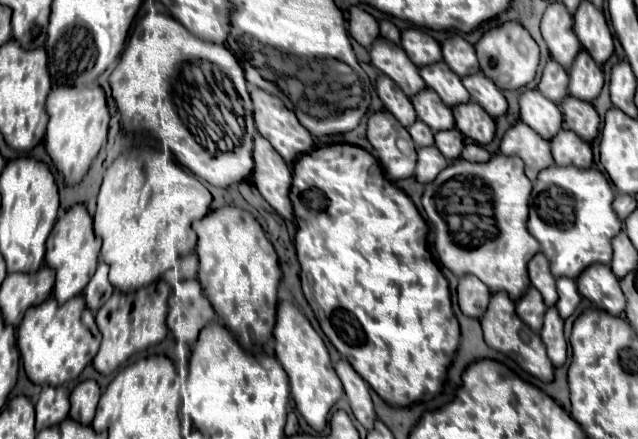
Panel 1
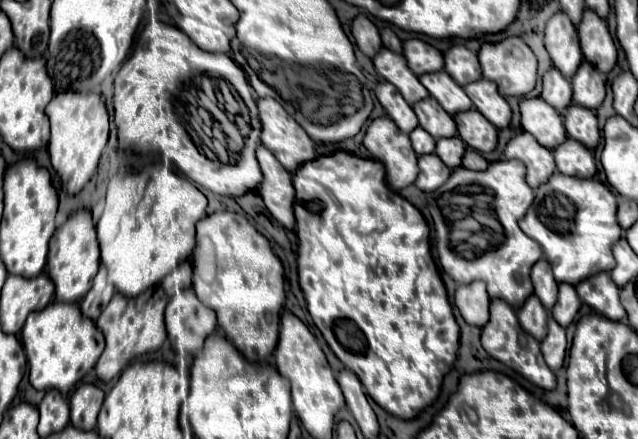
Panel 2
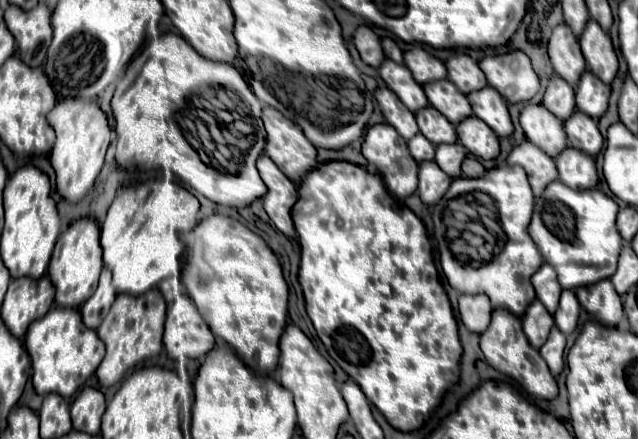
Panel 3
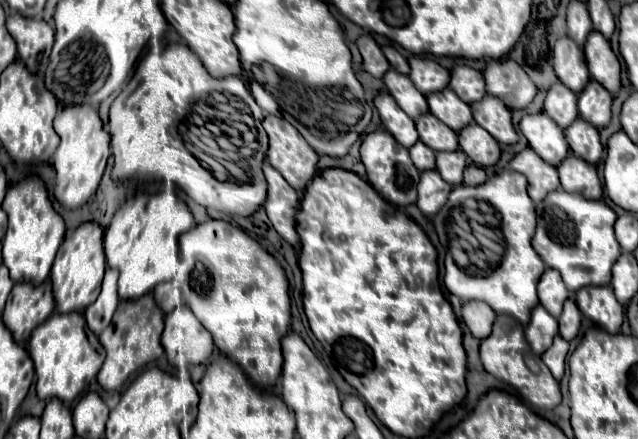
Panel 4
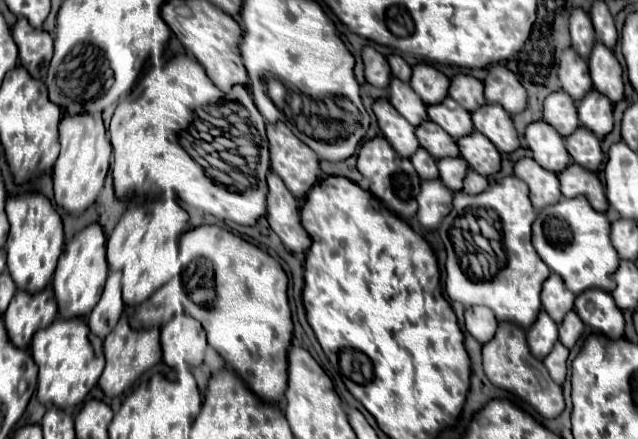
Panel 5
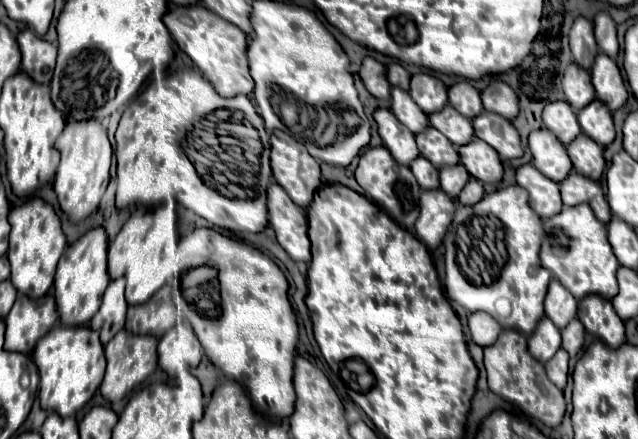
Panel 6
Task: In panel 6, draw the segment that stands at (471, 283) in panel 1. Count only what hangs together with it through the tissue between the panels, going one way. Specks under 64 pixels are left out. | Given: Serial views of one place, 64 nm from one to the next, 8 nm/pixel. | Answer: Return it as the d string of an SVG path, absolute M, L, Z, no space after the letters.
M472 312L468 316L468 328L472 334L472 340L480 346L488 346L494 344L502 332L502 326L488 314L488 312Z

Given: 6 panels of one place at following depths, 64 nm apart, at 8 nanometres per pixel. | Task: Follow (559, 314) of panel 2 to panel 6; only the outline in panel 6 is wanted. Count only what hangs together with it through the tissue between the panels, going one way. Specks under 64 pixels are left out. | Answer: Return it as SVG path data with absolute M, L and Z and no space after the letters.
M578 318L570 320L570 324L566 328L560 330L562 332L562 348L570 354L570 356L576 356L576 352L582 348L584 344L584 326L580 324Z

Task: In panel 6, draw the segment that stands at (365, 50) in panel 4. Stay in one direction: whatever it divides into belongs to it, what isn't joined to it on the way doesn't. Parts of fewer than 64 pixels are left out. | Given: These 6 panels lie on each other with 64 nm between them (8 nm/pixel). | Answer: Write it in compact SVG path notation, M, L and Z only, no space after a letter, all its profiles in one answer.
M372 56L364 58L360 66L360 78L364 80L368 92L374 94L376 98L384 98L384 100L390 98L390 82L386 78L386 68L376 58Z

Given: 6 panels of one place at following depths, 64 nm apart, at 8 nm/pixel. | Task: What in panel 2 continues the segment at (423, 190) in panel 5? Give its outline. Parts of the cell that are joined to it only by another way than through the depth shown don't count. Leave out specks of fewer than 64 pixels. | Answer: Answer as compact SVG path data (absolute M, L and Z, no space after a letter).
M424 154L418 156L418 178L416 178L416 186L424 192L434 192L440 184L444 184L444 176L448 176L448 172L452 172L436 154Z

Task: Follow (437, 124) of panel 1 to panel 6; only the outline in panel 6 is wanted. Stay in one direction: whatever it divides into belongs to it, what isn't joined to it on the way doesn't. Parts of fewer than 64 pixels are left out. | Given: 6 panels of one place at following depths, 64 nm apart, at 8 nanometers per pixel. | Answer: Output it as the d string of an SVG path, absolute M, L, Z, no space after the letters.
M428 126L422 132L418 132L416 134L416 144L418 144L420 154L424 158L428 158L436 168L440 168L444 164L460 162L456 146L434 126Z

